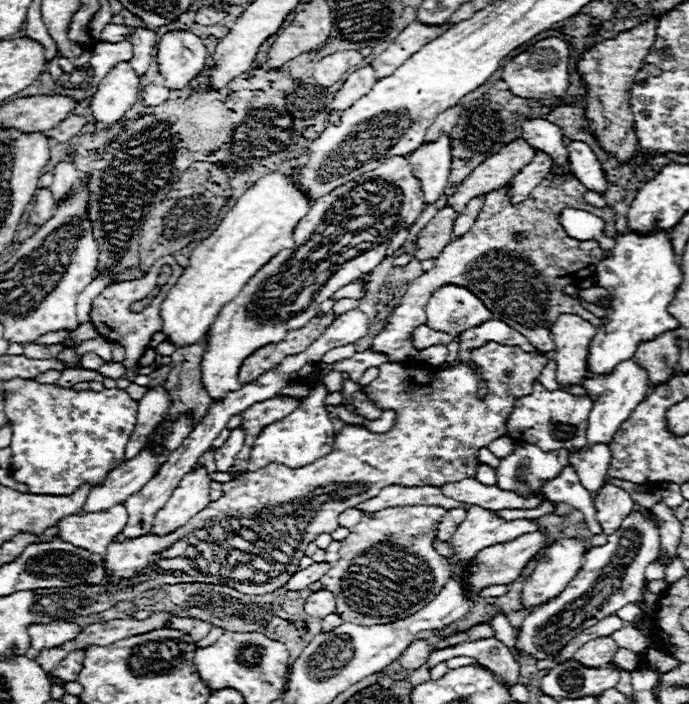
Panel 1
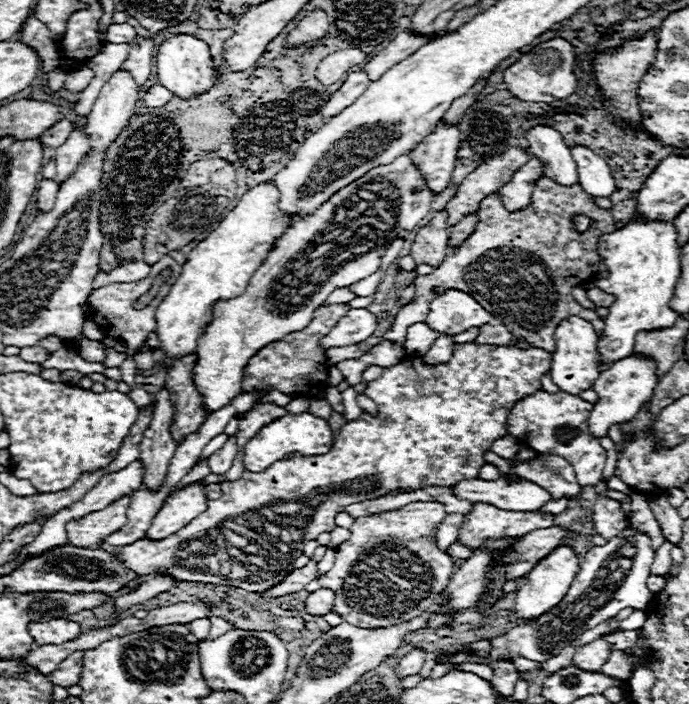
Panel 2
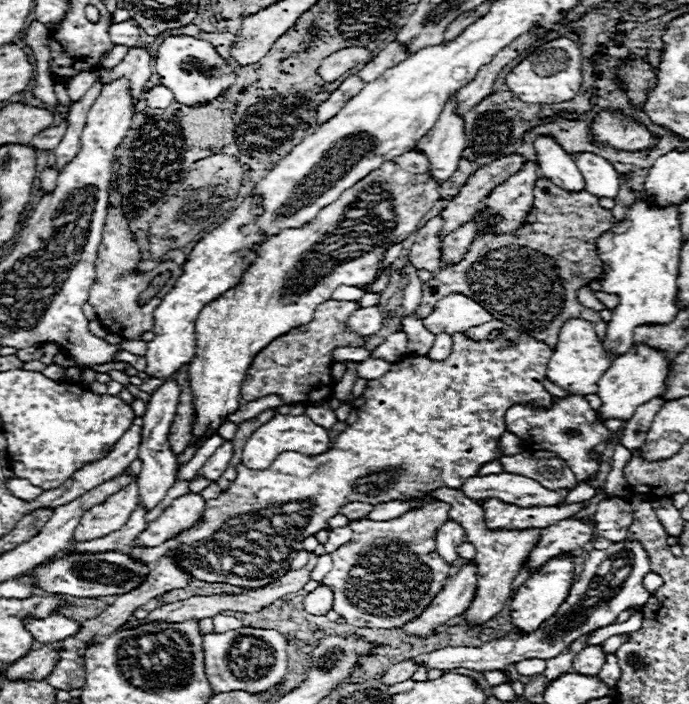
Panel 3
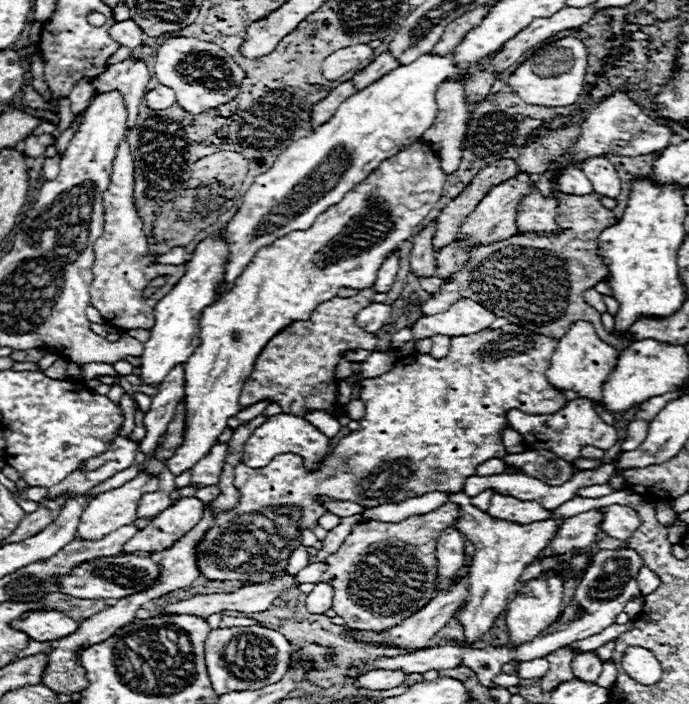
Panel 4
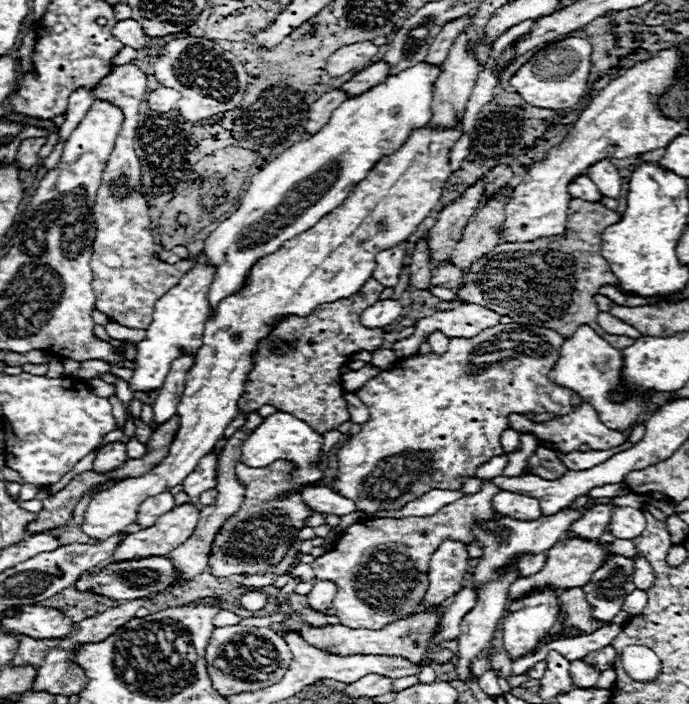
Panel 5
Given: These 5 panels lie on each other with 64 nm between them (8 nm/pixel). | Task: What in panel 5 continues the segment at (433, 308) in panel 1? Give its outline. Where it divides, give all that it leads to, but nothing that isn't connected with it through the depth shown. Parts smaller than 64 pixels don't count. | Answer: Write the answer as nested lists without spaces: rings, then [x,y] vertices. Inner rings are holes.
[[[464,302],[448,312],[436,312],[428,318],[422,318],[414,324],[414,334],[406,340],[400,340],[393,345],[392,350],[396,352],[398,358],[408,358],[418,354],[418,348],[432,332],[442,332],[448,338],[452,336],[462,336],[462,338],[472,338],[474,334],[480,334],[486,328],[492,328],[500,322],[500,316],[494,314],[492,310],[480,306],[480,304],[470,304]]]

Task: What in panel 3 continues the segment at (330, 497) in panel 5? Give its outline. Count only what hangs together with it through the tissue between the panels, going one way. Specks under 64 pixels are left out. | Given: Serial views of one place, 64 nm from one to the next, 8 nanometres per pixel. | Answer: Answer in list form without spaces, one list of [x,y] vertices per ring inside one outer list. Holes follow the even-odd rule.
[[[350,502],[350,504],[346,504],[346,506],[340,508],[340,514],[348,516],[350,520],[360,520],[360,518],[366,518],[372,508],[374,506],[366,504],[366,502]]]

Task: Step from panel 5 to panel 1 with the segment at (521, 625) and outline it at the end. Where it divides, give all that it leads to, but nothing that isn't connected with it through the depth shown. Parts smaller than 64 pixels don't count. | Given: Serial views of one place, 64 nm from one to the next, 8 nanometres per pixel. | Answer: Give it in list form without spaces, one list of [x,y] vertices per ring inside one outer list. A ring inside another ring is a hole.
[[[562,538],[546,548],[534,574],[522,590],[524,606],[540,606],[556,598],[582,568],[586,546],[582,540]]]

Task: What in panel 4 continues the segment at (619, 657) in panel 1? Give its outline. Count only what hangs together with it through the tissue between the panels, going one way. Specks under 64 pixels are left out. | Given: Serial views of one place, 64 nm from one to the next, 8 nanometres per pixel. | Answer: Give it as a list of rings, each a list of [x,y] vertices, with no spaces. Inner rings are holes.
[[[608,660],[608,662],[604,662],[604,670],[602,670],[602,674],[598,676],[598,682],[596,682],[596,684],[606,686],[606,688],[612,688],[614,682],[616,682],[616,674],[618,674],[618,670],[616,670],[614,660]]]

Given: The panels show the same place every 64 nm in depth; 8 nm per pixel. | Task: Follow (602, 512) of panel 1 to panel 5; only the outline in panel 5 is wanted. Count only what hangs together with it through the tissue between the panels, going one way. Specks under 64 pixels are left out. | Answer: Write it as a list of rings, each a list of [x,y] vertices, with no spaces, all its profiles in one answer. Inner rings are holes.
[[[616,506],[612,510],[612,520],[608,524],[608,532],[614,538],[632,540],[632,538],[640,536],[644,528],[646,528],[646,520],[640,510],[628,508],[628,506]]]

